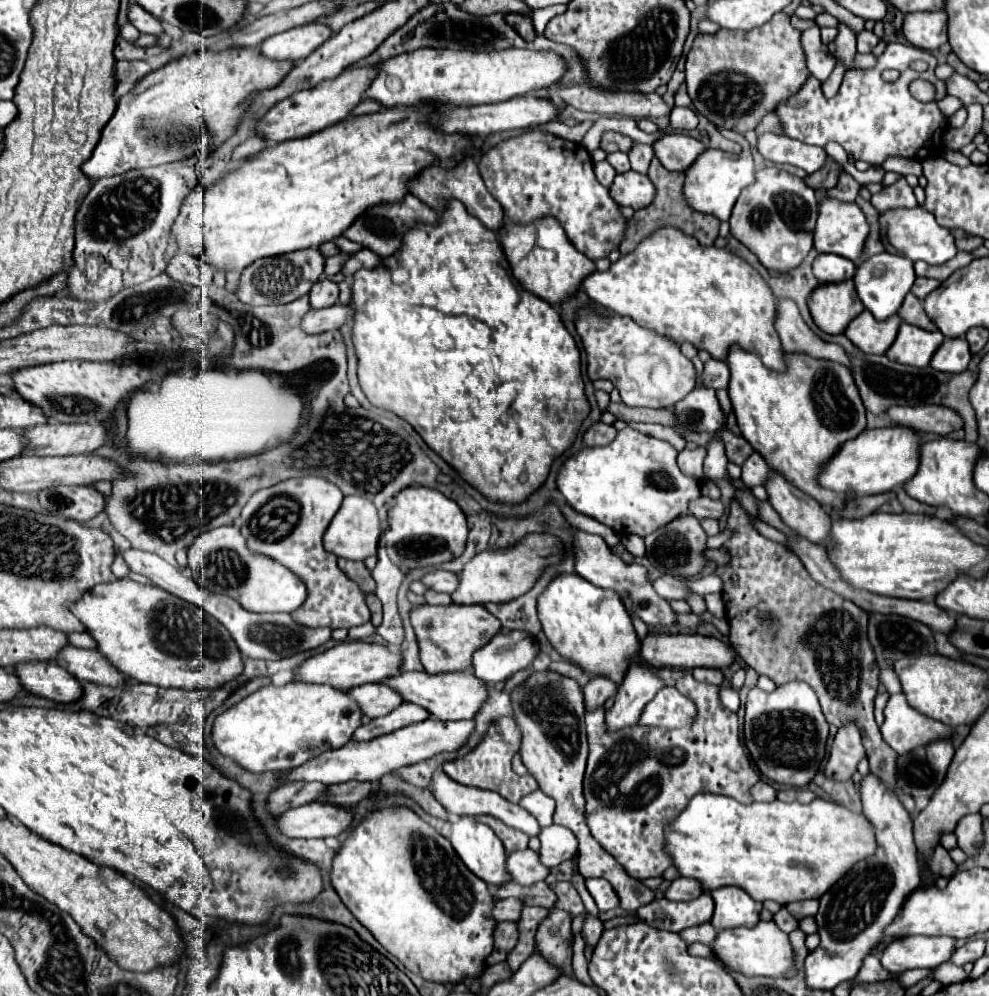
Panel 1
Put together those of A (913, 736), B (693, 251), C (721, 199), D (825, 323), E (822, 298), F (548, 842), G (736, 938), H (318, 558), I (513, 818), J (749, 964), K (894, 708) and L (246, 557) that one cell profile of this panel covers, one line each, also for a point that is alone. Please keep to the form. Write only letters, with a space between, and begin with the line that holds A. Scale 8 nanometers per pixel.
A K
B
C
D E
F
G J
H
I
L

